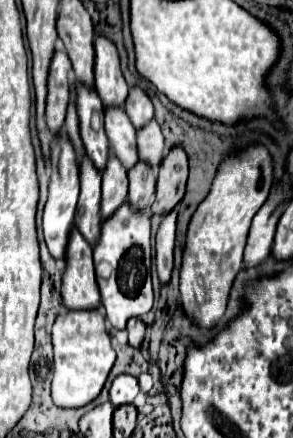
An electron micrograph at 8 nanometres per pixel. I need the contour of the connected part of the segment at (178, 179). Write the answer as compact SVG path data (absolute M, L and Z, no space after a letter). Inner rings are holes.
M181 146L169 150L169 154L159 164L157 180L157 198L151 206L153 214L171 212L185 194L187 182L187 152Z

